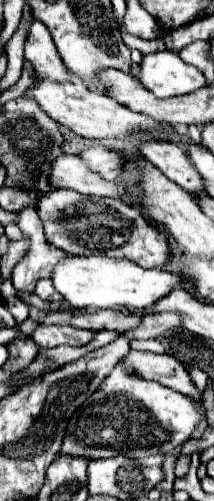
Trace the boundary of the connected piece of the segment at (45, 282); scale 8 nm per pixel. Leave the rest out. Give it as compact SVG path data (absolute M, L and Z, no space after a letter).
M40 279L40 281L36 283L36 293L38 293L40 299L50 301L50 303L58 303L58 301L62 301L60 293L52 287L52 281L50 281L50 279Z

